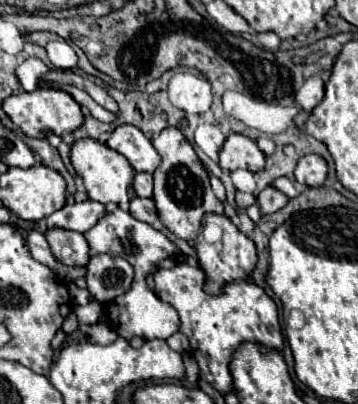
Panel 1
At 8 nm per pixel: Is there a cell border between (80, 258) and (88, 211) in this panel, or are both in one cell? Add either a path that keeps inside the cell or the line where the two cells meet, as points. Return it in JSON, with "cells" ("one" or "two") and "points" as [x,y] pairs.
{"cells":"two","points":[[44,229],[63,228],[64,230],[73,230],[74,232],[81,232],[82,234],[85,234]]}

